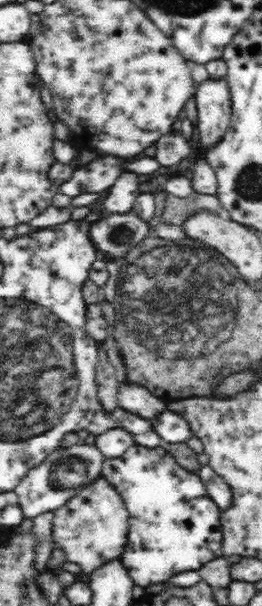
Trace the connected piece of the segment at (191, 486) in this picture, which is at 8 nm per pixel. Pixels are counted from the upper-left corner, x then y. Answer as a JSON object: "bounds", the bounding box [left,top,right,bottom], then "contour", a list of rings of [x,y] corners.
{"bounds":[101,442,222,590],"contour":[[[135,442],[120,458],[106,459],[101,472],[119,492],[131,515],[127,544],[121,559],[134,584],[147,590],[156,583],[164,583],[168,577],[178,576],[180,572],[198,571],[206,562],[222,556],[221,509],[208,496],[200,475],[180,466],[162,446],[150,449]]]}

